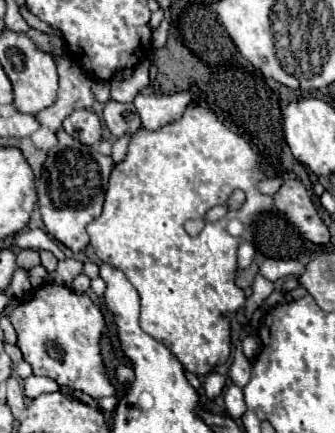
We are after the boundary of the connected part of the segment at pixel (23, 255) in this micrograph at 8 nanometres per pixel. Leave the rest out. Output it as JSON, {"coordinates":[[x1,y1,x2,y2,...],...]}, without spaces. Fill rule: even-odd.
{"coordinates":[[24,249,24,251,20,251,18,255,16,255,16,265,20,267,20,269,24,269,24,271,30,271,32,267,36,267,40,263,40,257,38,257,38,253,34,251,34,249]]}

